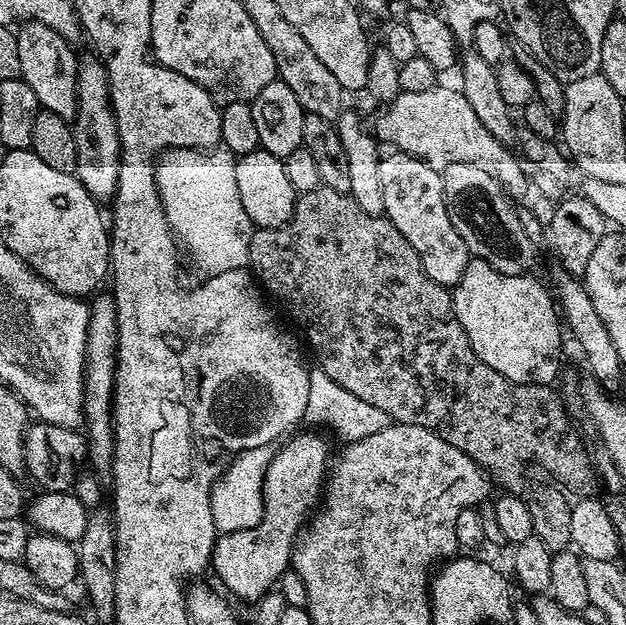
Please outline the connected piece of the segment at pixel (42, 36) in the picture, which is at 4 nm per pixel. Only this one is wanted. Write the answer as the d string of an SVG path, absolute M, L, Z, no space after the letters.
M26 21L19 26L16 33L18 39L18 60L22 63L20 72L26 83L34 90L34 95L38 95L38 103L41 109L54 111L62 119L72 123L76 115L76 104L78 95L76 94L76 70L78 64L78 54L72 49L73 46L58 31L50 31L37 21Z

